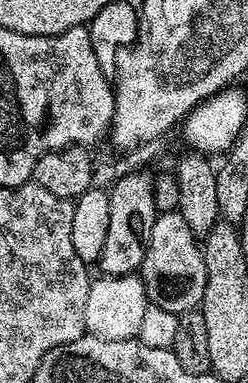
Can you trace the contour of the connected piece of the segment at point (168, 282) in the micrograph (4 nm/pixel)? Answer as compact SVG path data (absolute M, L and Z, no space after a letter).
M178 211L156 216L138 275L143 280L147 300L152 306L175 314L190 313L202 306L207 276L201 241Z

